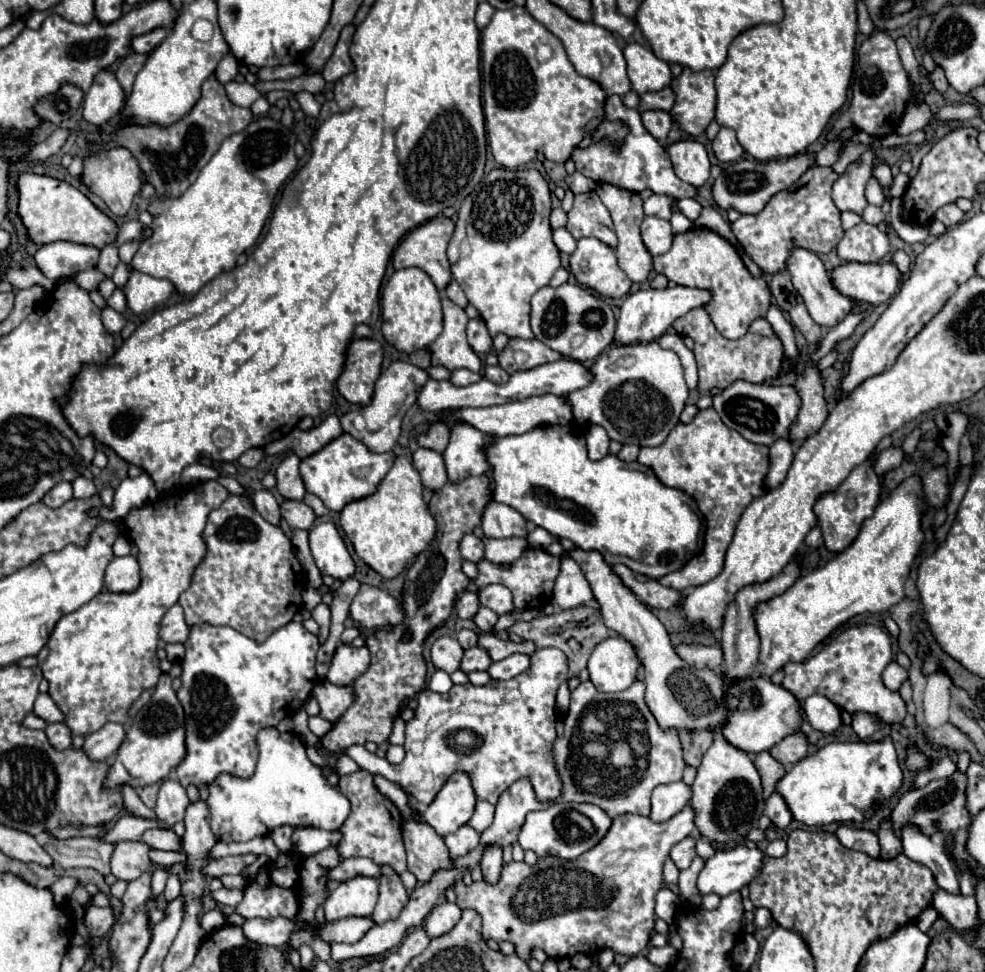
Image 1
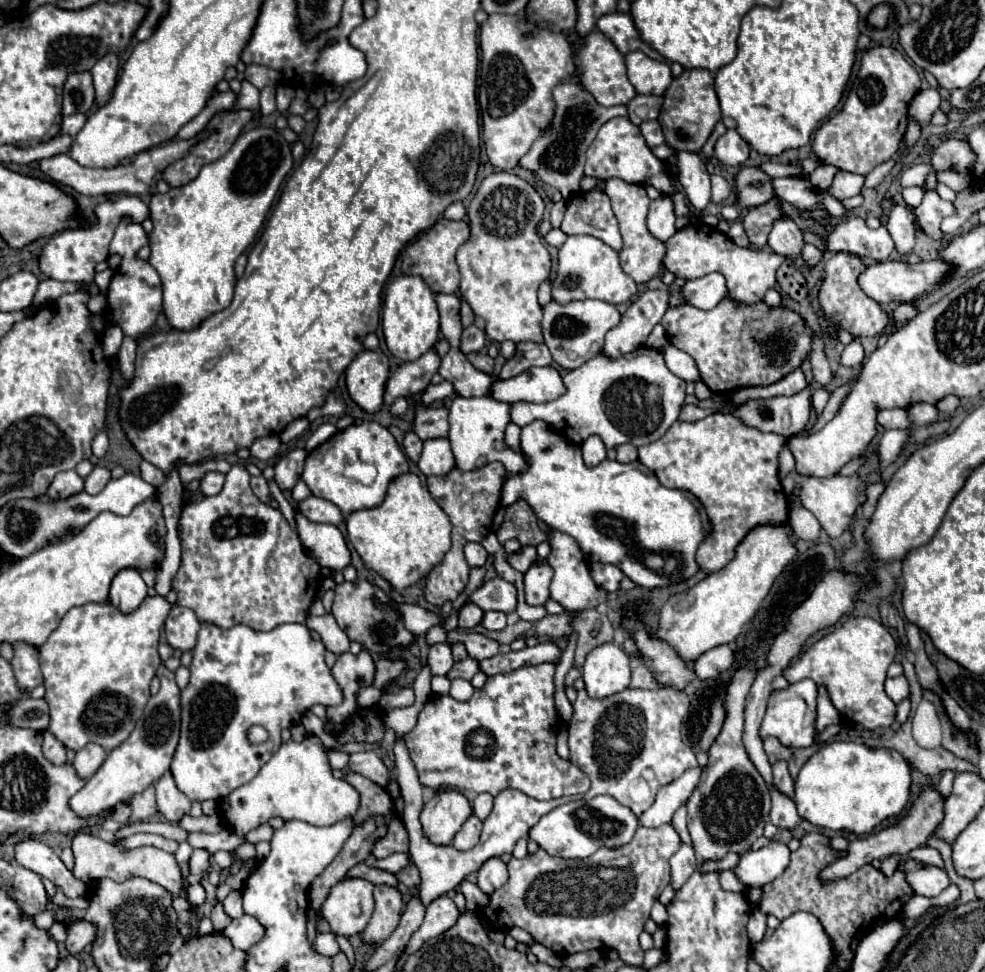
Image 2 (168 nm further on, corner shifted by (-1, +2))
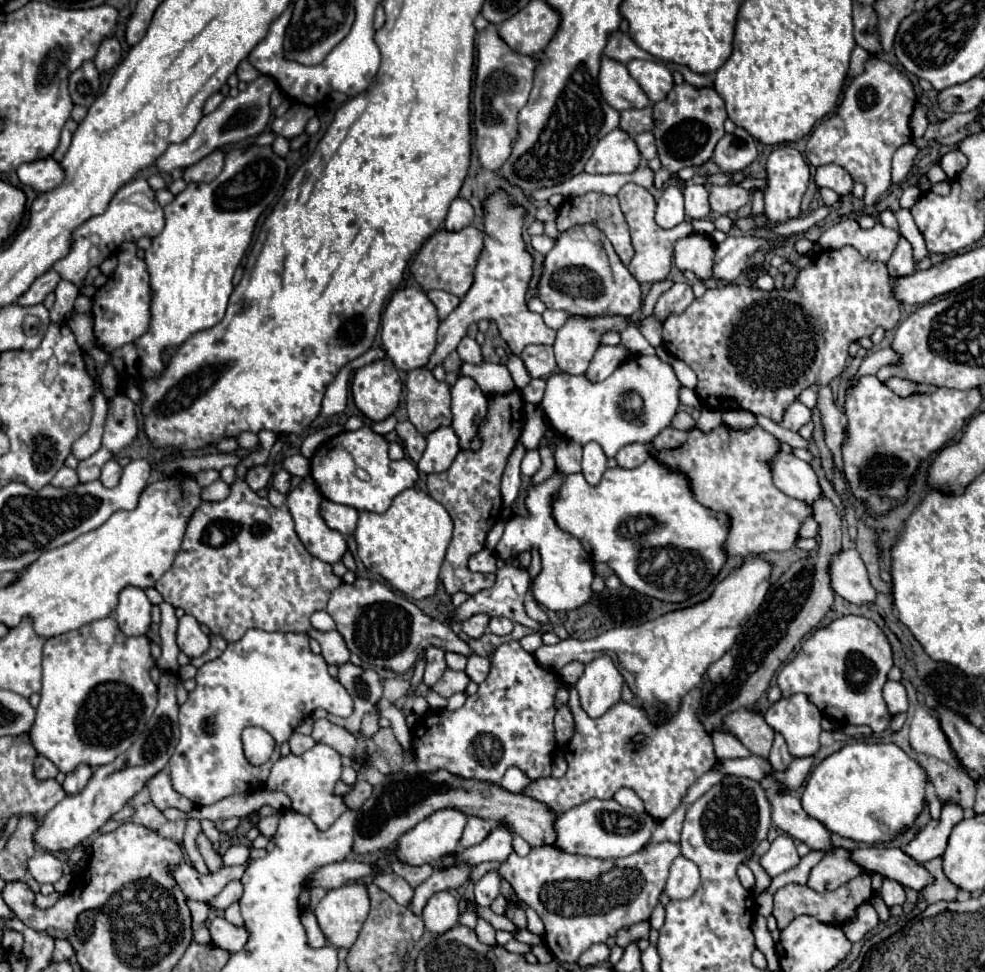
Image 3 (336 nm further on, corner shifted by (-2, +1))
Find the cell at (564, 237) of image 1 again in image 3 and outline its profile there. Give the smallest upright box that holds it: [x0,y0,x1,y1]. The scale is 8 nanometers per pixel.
[531,235,555,253]

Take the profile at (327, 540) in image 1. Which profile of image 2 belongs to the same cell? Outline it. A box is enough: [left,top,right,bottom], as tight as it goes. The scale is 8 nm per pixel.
[296,514,350,570]

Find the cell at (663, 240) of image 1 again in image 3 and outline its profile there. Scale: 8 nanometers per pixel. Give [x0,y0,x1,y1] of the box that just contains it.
[655,183,685,229]

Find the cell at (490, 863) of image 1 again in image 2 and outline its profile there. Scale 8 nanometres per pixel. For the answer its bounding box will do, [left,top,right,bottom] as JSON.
[478,858,508,894]

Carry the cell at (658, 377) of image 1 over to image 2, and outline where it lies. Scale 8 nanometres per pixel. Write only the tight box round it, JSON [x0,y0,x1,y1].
[510,346,686,448]

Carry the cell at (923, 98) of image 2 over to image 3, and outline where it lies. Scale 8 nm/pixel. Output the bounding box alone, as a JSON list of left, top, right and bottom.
[911,105,929,137]

